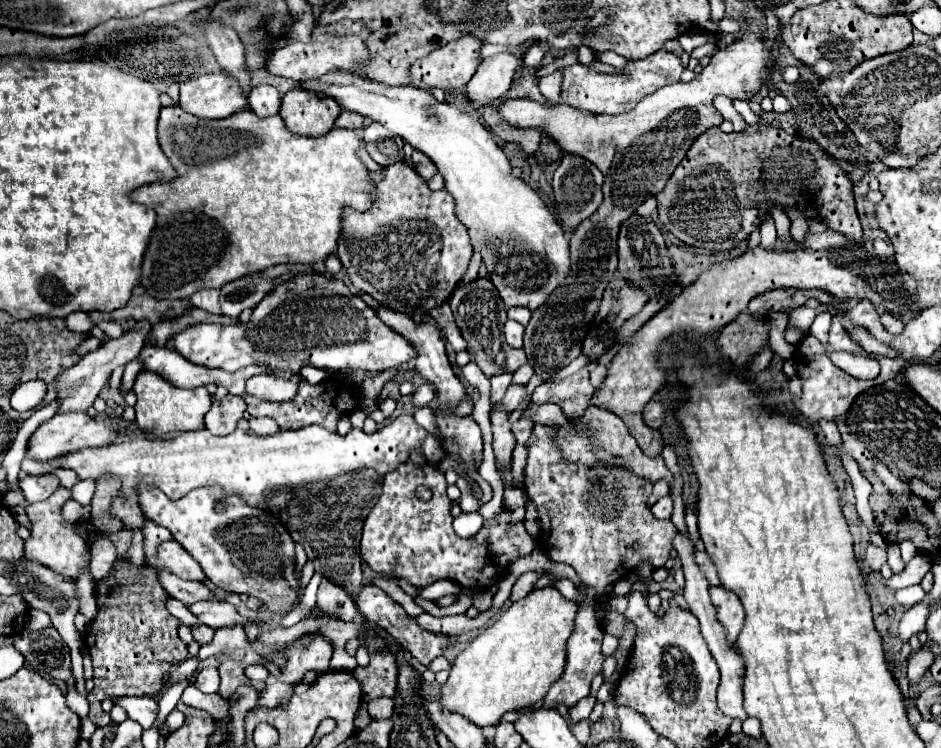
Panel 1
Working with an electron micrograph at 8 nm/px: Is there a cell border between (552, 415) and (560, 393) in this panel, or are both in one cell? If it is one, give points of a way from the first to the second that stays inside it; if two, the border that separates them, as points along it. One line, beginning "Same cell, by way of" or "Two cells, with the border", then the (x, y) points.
Two cells, with the border (532, 403), (537, 405), (557, 404), (569, 421), (576, 421), (582, 418), (591, 405)

